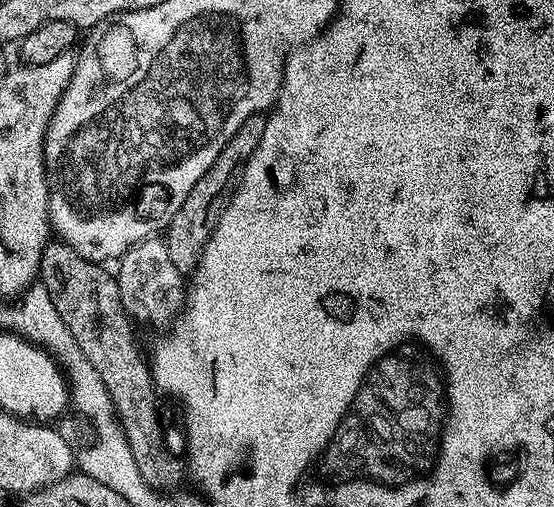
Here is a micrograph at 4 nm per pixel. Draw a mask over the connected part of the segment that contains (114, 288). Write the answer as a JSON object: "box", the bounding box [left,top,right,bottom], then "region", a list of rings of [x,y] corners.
{"box":[39,242,187,490],"region":[[[49,242],[46,243],[41,255],[39,284],[47,290],[47,294],[51,294],[51,302],[55,302],[55,310],[59,310],[59,318],[67,322],[67,330],[71,330],[71,338],[79,342],[79,350],[83,350],[87,362],[95,366],[99,378],[103,378],[103,386],[107,386],[107,394],[113,403],[113,413],[121,423],[123,434],[131,446],[131,454],[135,458],[135,466],[139,466],[139,474],[153,488],[169,490],[165,488],[177,485],[182,476],[184,478],[187,466],[182,457],[176,459],[172,450],[165,445],[165,432],[161,429],[161,416],[157,413],[159,389],[153,382],[153,373],[146,353],[144,356],[133,341],[133,328],[129,325],[131,317],[121,301],[117,277],[110,269],[108,272],[105,268],[108,267],[102,266],[96,260],[88,260],[75,254],[71,246],[60,242]]]}

